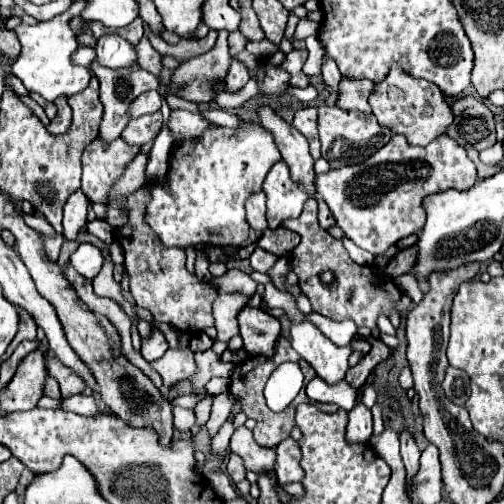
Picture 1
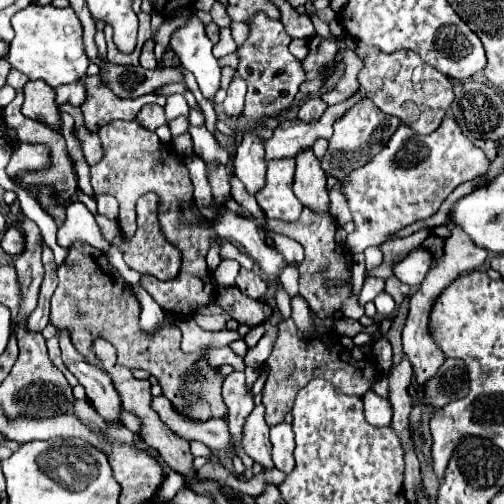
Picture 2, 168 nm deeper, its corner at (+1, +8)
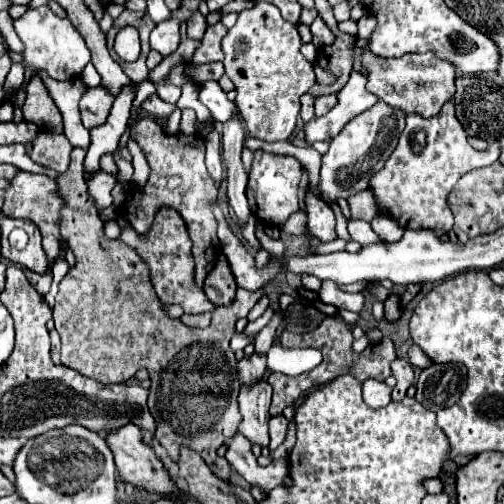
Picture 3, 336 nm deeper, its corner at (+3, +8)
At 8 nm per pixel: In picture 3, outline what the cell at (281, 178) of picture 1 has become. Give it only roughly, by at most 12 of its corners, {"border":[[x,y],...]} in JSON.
{"border":[[257,150],[247,184],[255,216],[283,224],[299,210],[303,168]]}

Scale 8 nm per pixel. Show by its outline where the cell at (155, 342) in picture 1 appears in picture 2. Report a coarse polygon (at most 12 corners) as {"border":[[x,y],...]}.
{"border":[[133,288],[141,302],[141,328],[153,334],[173,322],[163,308],[141,288]]}

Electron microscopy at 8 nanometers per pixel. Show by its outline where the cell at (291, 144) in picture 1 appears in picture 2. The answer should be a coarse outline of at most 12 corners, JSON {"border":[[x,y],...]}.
{"border":[[313,150],[297,154],[293,192],[313,212],[329,212],[325,174]]}

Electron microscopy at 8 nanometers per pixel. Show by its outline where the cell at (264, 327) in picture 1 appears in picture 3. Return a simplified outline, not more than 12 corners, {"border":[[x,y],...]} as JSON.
{"border":[[217,256],[203,292],[215,306],[229,306],[237,284],[225,256]]}

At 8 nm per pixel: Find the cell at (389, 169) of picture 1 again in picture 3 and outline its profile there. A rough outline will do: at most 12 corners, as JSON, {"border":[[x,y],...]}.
{"border":[[453,100],[407,126],[367,190],[411,230],[453,226],[447,196],[499,144],[469,146]]}

